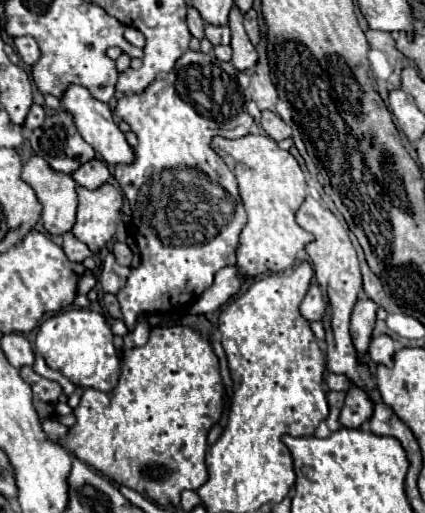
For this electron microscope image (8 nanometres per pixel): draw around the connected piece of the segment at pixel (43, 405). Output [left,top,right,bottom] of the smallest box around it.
[20,366,62,418]

